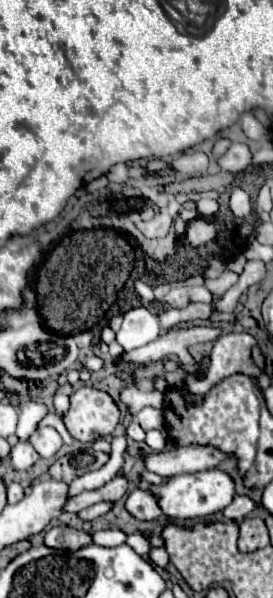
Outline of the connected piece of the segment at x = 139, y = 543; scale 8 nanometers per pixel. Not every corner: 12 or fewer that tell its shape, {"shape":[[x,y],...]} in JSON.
{"shape":[[130,534],[128,544],[136,554],[146,556],[150,550],[146,536]]}

